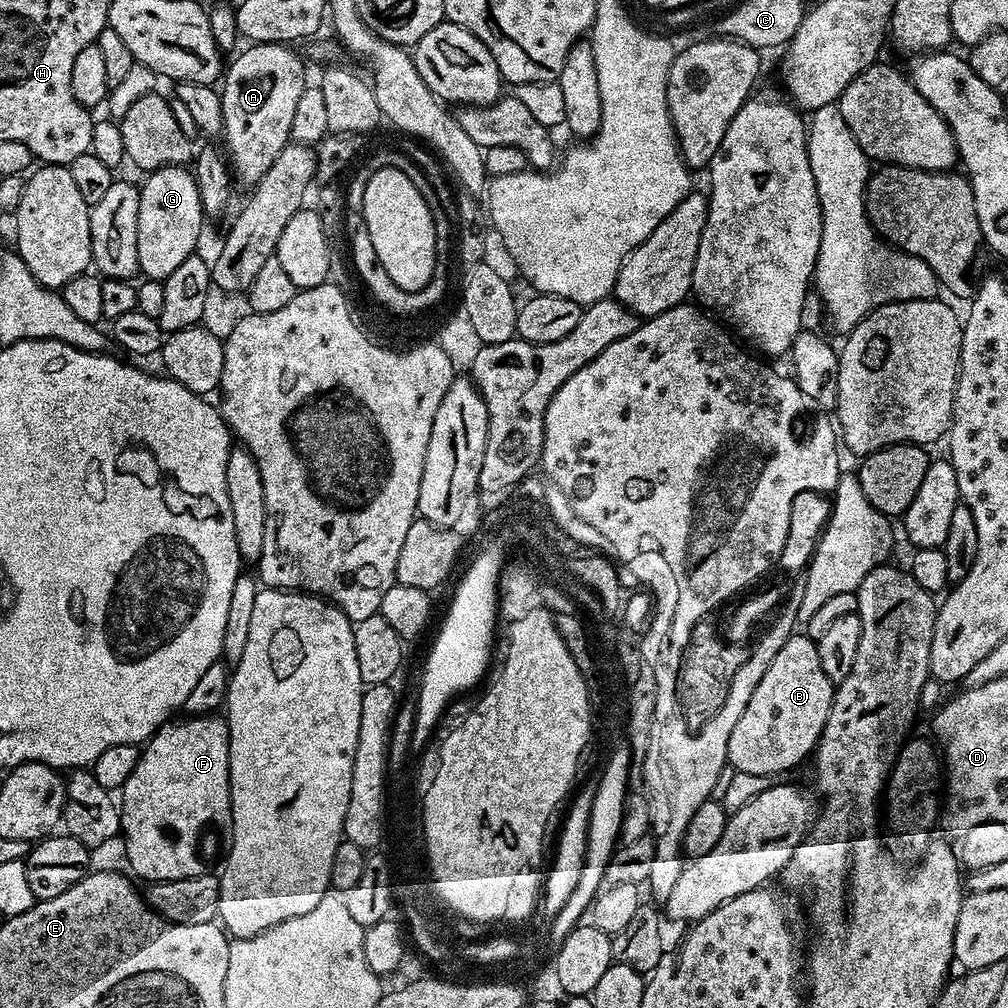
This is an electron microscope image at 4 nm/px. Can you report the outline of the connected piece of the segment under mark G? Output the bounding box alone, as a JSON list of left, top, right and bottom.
[137,167,206,281]

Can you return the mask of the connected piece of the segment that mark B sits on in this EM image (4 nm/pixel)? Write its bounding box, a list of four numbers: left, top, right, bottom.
[728,634,834,776]

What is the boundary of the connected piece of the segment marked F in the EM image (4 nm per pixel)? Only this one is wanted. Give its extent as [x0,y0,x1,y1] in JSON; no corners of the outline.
[118,714,234,882]

